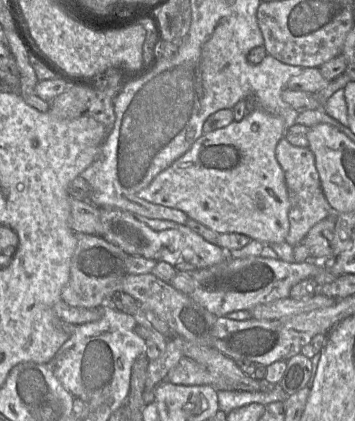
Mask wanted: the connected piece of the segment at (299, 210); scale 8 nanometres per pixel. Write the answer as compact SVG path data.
M285 137L276 146L276 158L284 171L289 198L289 232L286 241L292 247L304 239L308 231L318 222L328 217L333 211L321 187L315 165L315 156L309 147L292 145Z

